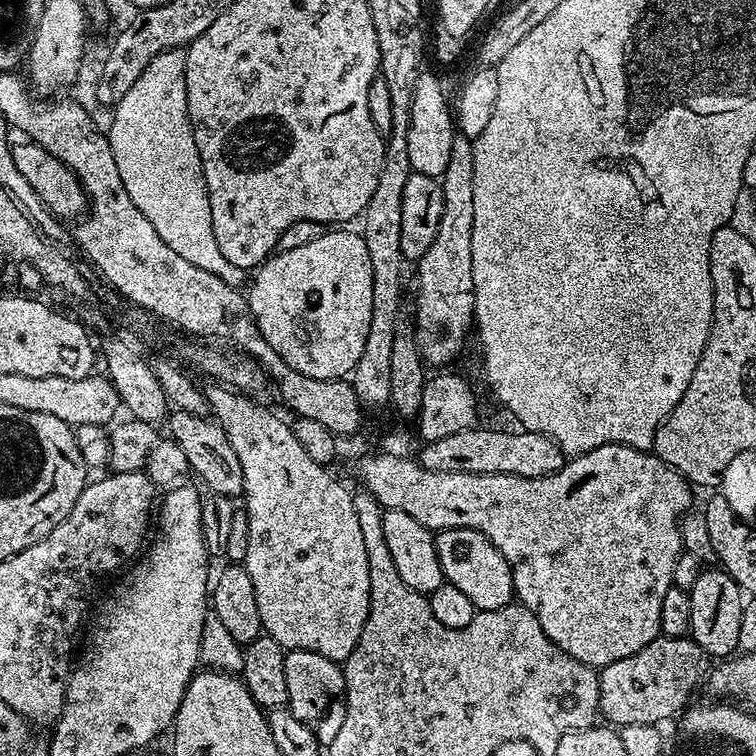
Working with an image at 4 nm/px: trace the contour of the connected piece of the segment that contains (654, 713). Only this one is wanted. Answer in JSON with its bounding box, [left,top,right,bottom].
[599,635,710,726]

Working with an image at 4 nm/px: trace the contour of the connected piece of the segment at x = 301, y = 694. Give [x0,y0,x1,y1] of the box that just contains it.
[285,651,346,746]

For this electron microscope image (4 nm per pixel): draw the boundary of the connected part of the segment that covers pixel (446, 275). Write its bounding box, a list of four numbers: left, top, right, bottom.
[416,134,476,365]

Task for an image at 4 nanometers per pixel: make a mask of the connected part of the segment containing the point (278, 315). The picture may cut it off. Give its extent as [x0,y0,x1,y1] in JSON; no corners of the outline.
[246,230,374,380]

